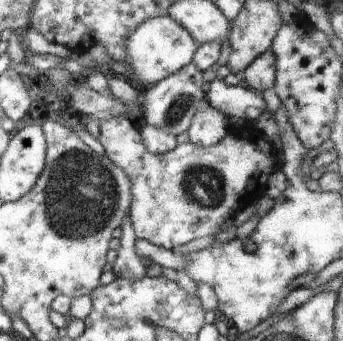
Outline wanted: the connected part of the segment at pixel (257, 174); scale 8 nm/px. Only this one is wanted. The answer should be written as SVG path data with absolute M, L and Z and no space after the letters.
M120 115L99 122L99 141L107 157L124 174L131 184L129 217L136 239L147 240L157 247L172 249L194 238L212 236L220 226L236 212L248 205L248 196L266 176L274 173L273 156L264 144L243 138L240 129L233 128L218 144L199 147L192 143L176 145L170 152L152 154L141 139L141 131L135 130L128 117Z

